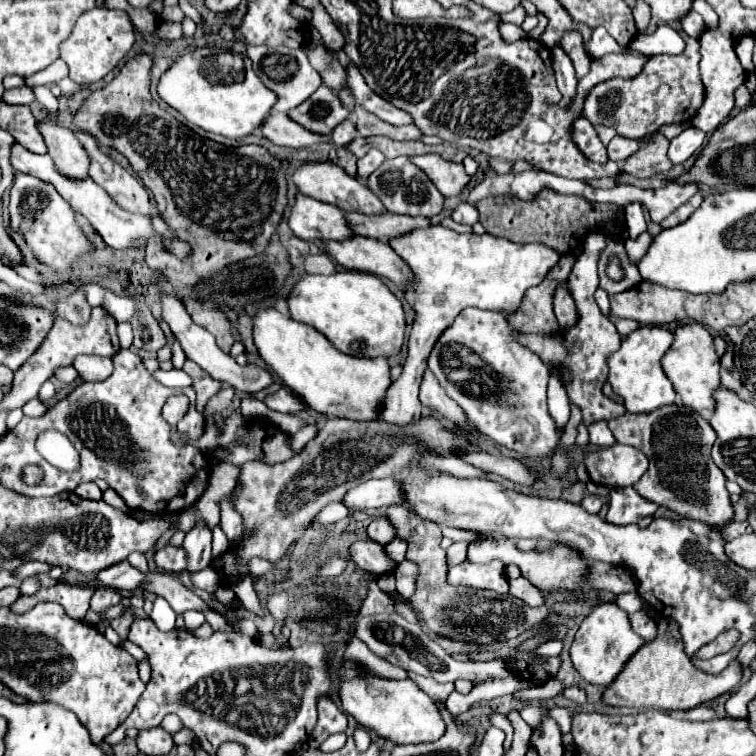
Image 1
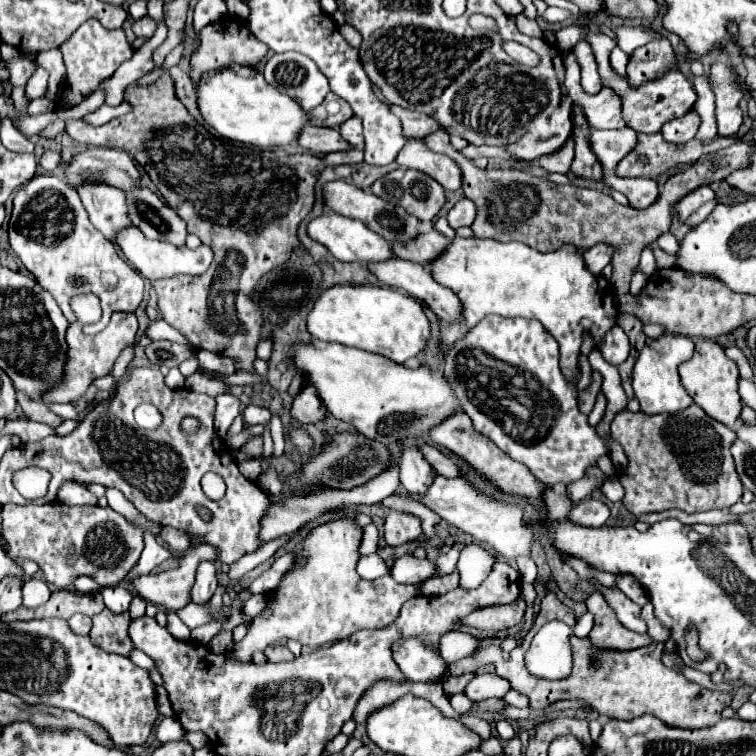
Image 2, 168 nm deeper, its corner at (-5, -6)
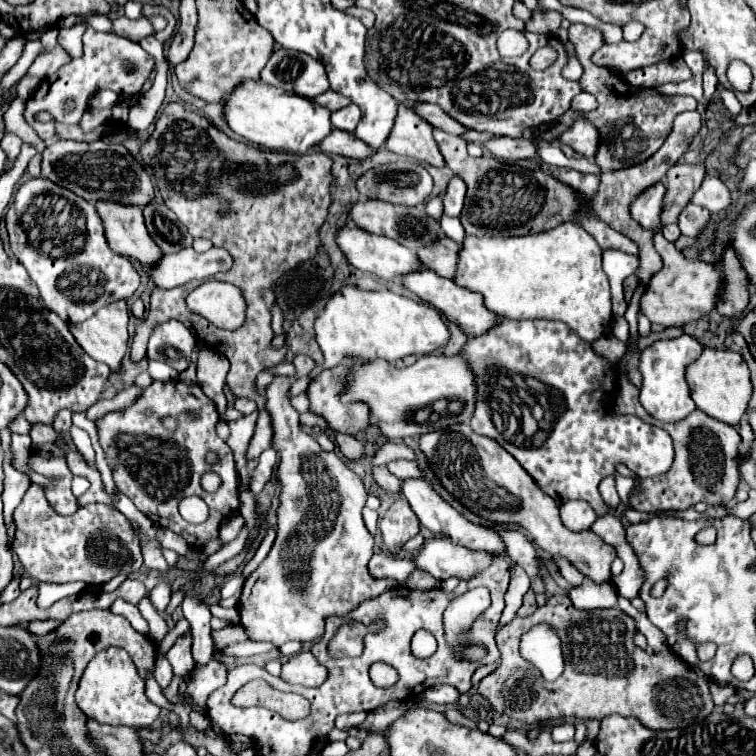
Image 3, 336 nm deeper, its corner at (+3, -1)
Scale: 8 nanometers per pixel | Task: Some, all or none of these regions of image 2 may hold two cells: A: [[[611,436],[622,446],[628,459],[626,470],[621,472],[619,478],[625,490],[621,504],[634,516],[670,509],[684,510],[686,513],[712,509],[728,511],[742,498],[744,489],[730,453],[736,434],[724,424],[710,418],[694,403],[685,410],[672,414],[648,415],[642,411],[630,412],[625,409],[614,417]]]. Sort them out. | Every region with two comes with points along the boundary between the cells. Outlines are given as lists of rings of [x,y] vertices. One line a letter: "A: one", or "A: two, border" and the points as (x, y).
A: one

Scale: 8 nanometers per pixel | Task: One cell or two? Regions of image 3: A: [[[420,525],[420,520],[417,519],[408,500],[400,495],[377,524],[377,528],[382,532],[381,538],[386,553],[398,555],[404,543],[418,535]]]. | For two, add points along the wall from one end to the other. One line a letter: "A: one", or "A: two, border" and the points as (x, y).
A: one

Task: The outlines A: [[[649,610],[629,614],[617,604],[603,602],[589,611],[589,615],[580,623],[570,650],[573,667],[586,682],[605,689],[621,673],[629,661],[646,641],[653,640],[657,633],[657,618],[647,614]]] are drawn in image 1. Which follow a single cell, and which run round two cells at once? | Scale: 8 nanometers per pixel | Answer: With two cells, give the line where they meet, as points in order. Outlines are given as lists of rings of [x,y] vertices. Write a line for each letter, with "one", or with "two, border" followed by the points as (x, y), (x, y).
A: two, border (628, 615), (631, 628), (645, 641)

